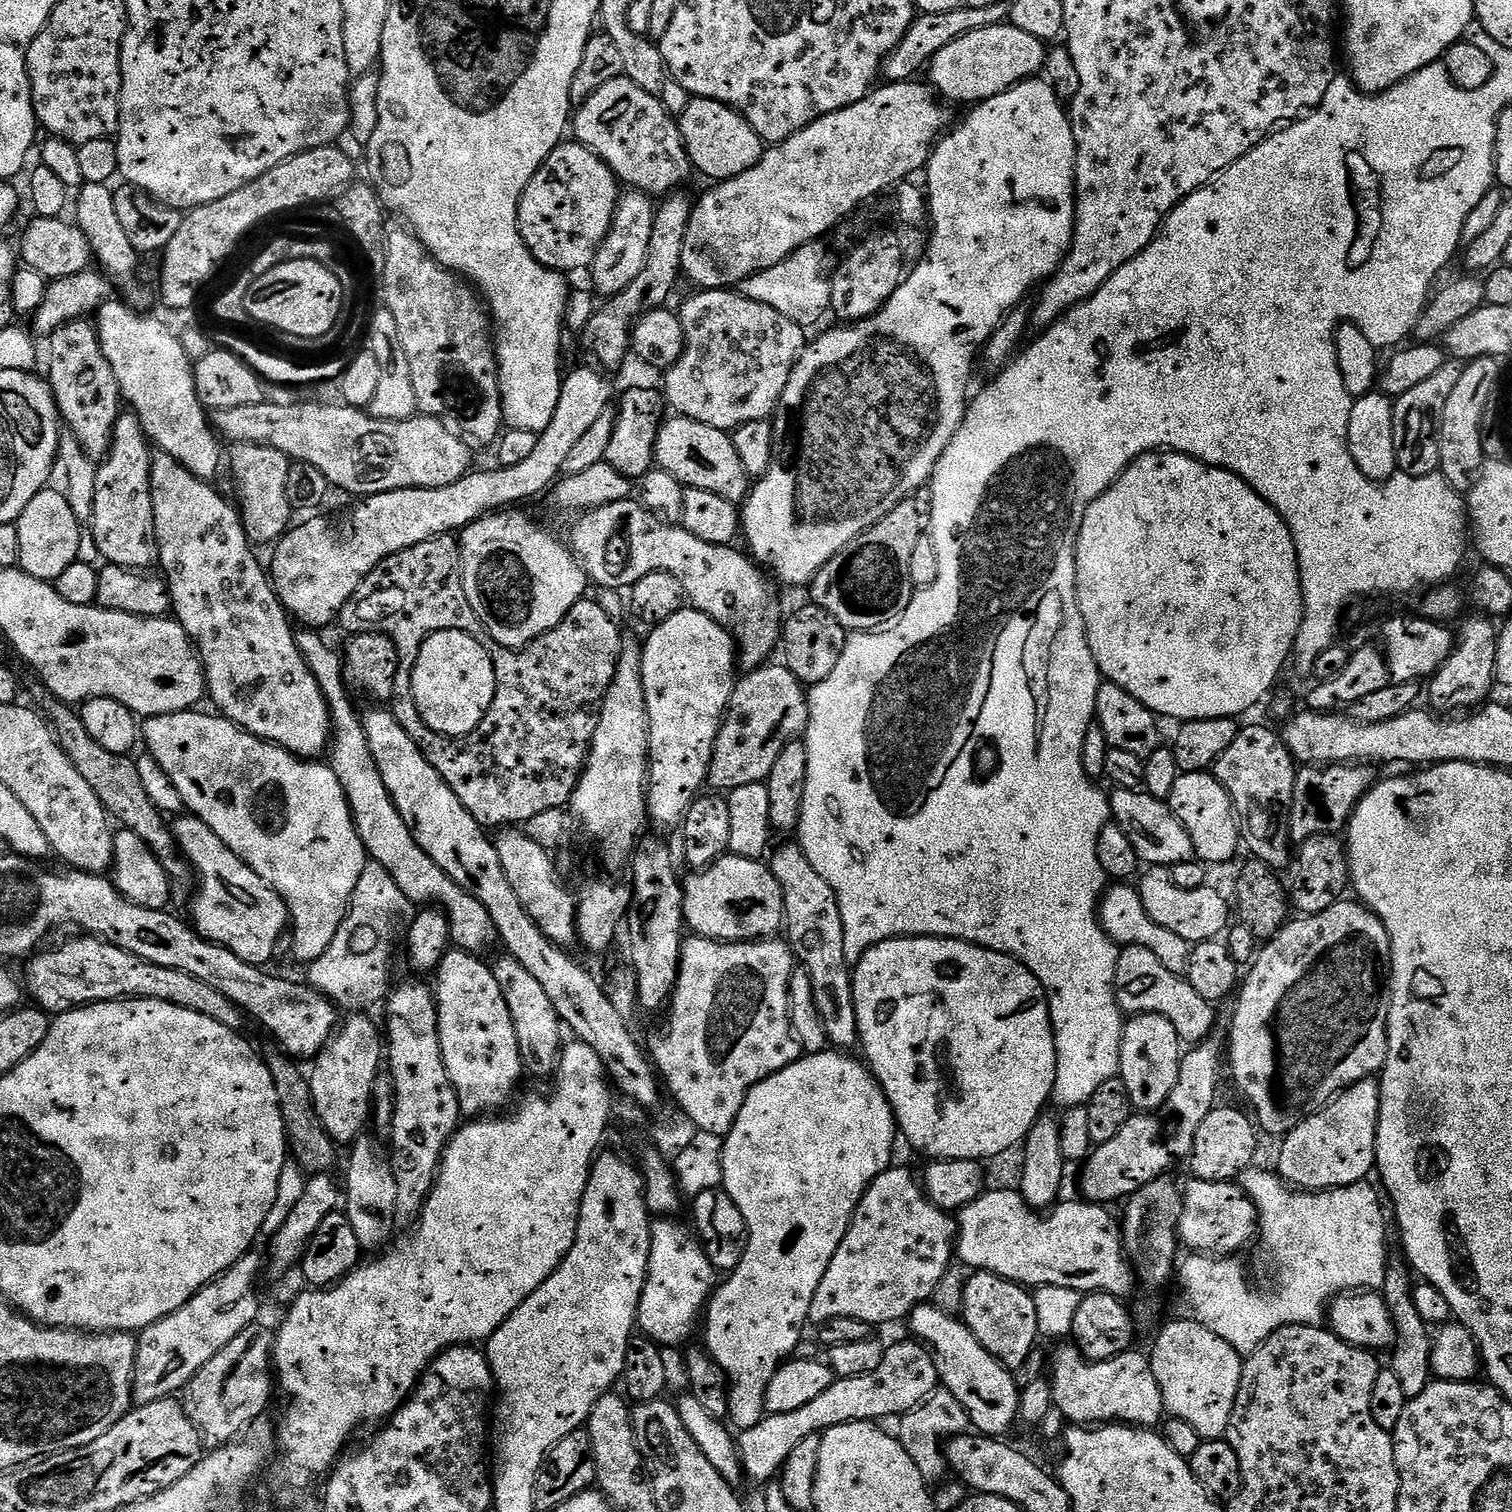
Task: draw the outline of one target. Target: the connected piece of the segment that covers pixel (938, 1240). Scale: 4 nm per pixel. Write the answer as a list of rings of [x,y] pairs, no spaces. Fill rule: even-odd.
[[[889,1166],[882,1174],[878,1174],[878,1178],[874,1178],[874,1182],[870,1182],[870,1186],[864,1191],[862,1202],[858,1202],[858,1210],[854,1214],[854,1218],[850,1222],[850,1230],[846,1230],[846,1238],[842,1238],[842,1246],[838,1246],[838,1254],[834,1254],[834,1258],[830,1262],[830,1266],[826,1270],[826,1274],[822,1278],[822,1282],[818,1282],[818,1290],[814,1294],[814,1302],[810,1302],[809,1321],[813,1325],[819,1326],[828,1320],[834,1318],[858,1318],[862,1322],[879,1326],[879,1324],[888,1324],[891,1320],[900,1320],[911,1317],[914,1309],[920,1304],[927,1304],[933,1299],[932,1295],[936,1292],[936,1287],[944,1280],[944,1275],[948,1272],[948,1263],[954,1260],[954,1245],[956,1243],[956,1233],[958,1224],[949,1213],[942,1211],[938,1206],[934,1206],[934,1202],[924,1192],[924,1185],[908,1168],[896,1168],[897,1166]]]

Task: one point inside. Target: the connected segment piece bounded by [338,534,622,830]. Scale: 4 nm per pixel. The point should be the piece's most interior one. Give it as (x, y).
(527, 755)

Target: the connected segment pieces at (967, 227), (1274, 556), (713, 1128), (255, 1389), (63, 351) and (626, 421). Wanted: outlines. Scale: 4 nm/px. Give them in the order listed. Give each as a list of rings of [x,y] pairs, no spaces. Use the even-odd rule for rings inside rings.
[[[1044,78],[1023,80],[1010,90],[998,94],[989,100],[983,100],[971,109],[972,112],[956,129],[945,131],[936,141],[931,156],[928,157],[928,215],[932,237],[928,240],[928,249],[924,257],[916,264],[916,269],[909,271],[901,280],[898,290],[890,294],[888,301],[874,315],[865,320],[845,323],[840,328],[832,328],[824,332],[816,341],[809,343],[804,351],[796,357],[796,365],[790,374],[790,382],[786,382],[786,390],[780,399],[780,407],[772,420],[772,461],[764,476],[759,477],[751,485],[747,500],[742,505],[740,522],[743,539],[748,539],[747,551],[757,564],[770,570],[781,585],[811,585],[816,571],[834,554],[838,554],[854,538],[858,538],[868,528],[872,528],[898,502],[920,491],[931,481],[932,472],[936,468],[938,458],[946,450],[950,438],[964,421],[964,414],[970,403],[968,383],[972,380],[972,363],[977,363],[984,343],[994,334],[998,322],[1011,308],[1017,307],[1020,300],[1032,287],[1043,285],[1049,276],[1060,268],[1068,248],[1072,245],[1072,235],[1076,229],[1076,143],[1074,130],[1065,105],[1057,98],[1056,91]]]
[[[1171,450],[1145,452],[1084,512],[1076,543],[1076,597],[1101,677],[1109,684],[1122,686],[1126,694],[1138,698],[1157,718],[1175,722],[1206,718],[1240,718],[1272,687],[1292,655],[1294,638],[1304,617],[1304,599],[1300,585],[1300,563],[1294,538],[1286,522],[1251,486],[1224,468],[1203,464],[1192,456]]]
[[[693,935],[685,939],[680,948],[680,973],[676,979],[676,989],[672,992],[672,999],[667,1005],[668,1025],[661,1036],[652,1040],[652,1052],[650,1048],[650,1060],[662,1081],[663,1087],[672,1091],[676,1104],[681,1113],[693,1121],[697,1129],[702,1132],[725,1137],[734,1126],[734,1118],[738,1118],[738,1110],[742,1110],[742,1102],[746,1102],[748,1092],[760,1081],[775,1072],[781,1072],[786,1066],[801,1059],[800,1043],[792,1033],[792,1019],[790,1018],[790,1006],[788,995],[790,994],[790,974],[794,967],[794,957],[788,941],[784,938],[769,938],[766,940],[745,940],[738,944],[729,944],[723,940],[708,940],[705,936]]]
[[[263,1323],[251,1324],[234,1342],[230,1342],[202,1370],[194,1374],[194,1378],[189,1382],[188,1387],[183,1389],[182,1403],[190,1422],[198,1430],[201,1442],[205,1449],[223,1448],[225,1444],[231,1444],[243,1433],[244,1429],[249,1428],[255,1420],[261,1419],[268,1408],[268,1403],[272,1400],[272,1380],[274,1384],[274,1369],[272,1366],[272,1342],[274,1339],[273,1329],[263,1328]]]
[[[84,318],[69,320],[52,333],[47,344],[49,364],[46,379],[63,423],[67,431],[78,438],[82,450],[86,450],[91,460],[99,462],[112,448],[112,431],[116,419],[122,415],[122,397],[118,378],[114,378],[114,370],[110,362],[106,362],[106,354],[102,354],[95,323]]]
[[[628,388],[620,400],[620,408],[617,407],[615,413],[616,425],[614,434],[610,434],[610,444],[606,446],[604,463],[614,466],[614,470],[618,470],[618,474],[622,474],[626,479],[638,482],[656,463],[656,439],[660,433],[660,425],[666,419],[666,401],[657,389],[655,392],[652,388]]]

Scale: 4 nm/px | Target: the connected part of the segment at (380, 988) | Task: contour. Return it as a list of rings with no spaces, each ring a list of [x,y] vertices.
[[[375,862],[365,864],[358,886],[354,886],[348,912],[334,934],[334,942],[330,942],[326,954],[307,969],[307,983],[341,1009],[372,1010],[368,1008],[374,1007],[379,1000],[381,1003],[390,991],[388,963],[392,960],[392,935],[400,915],[407,908],[410,908],[410,901],[387,870]]]

